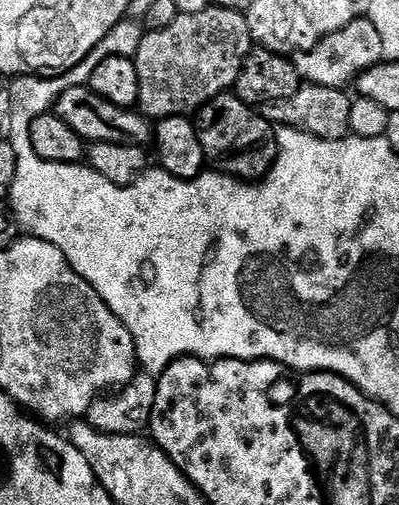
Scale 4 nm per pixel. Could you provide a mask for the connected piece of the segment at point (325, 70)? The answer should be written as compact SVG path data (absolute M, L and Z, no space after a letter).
M357 17L350 25L338 29L338 33L330 33L314 49L299 52L294 62L296 72L305 84L344 89L349 86L347 83L355 84L360 75L378 66L383 59L382 37L379 36L378 29L374 29L367 17Z

